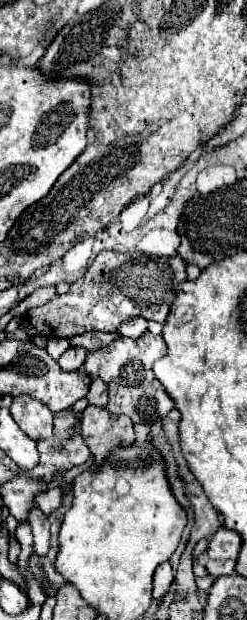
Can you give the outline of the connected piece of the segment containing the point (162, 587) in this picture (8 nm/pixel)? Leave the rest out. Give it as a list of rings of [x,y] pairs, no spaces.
[[[164,562],[156,568],[154,572],[154,598],[162,598],[168,590],[170,590],[170,584],[172,584],[174,576],[172,576],[172,568],[170,568],[170,562]]]

